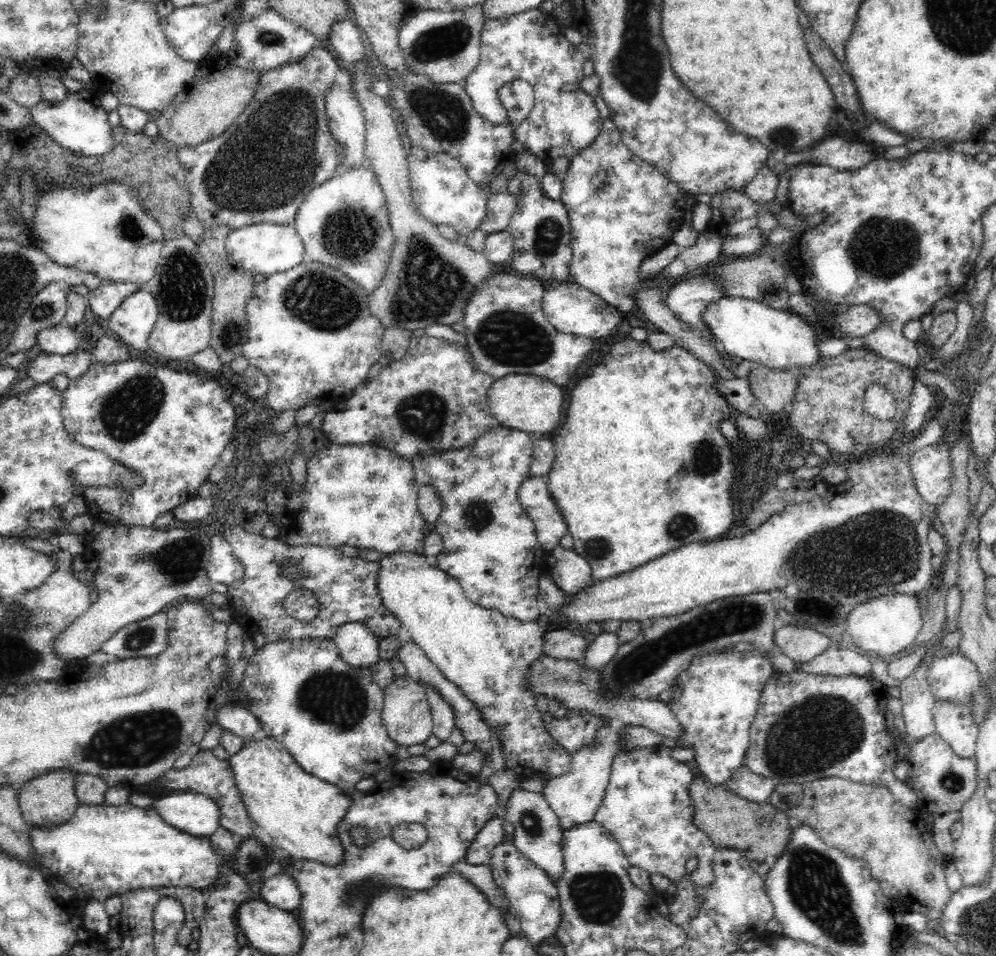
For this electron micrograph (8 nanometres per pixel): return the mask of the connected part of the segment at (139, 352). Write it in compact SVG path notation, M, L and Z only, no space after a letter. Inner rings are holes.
M147 288L130 294L108 318L108 328L137 356L152 358L148 340L159 316L154 296Z

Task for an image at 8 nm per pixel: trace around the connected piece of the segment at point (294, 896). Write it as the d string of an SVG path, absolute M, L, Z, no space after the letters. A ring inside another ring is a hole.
M275 871L275 875L266 880L260 890L266 904L274 905L295 913L301 903L301 892L298 884L289 872Z

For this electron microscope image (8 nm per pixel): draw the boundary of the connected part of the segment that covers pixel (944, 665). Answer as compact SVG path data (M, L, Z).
M960 650L942 658L933 658L927 670L928 682L936 701L965 703L980 688L976 663Z

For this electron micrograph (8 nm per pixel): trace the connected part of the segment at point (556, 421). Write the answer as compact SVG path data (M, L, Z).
M510 374L495 379L487 395L487 404L492 417L509 429L523 430L532 437L539 437L556 430L562 420L564 392L546 377L525 374Z

